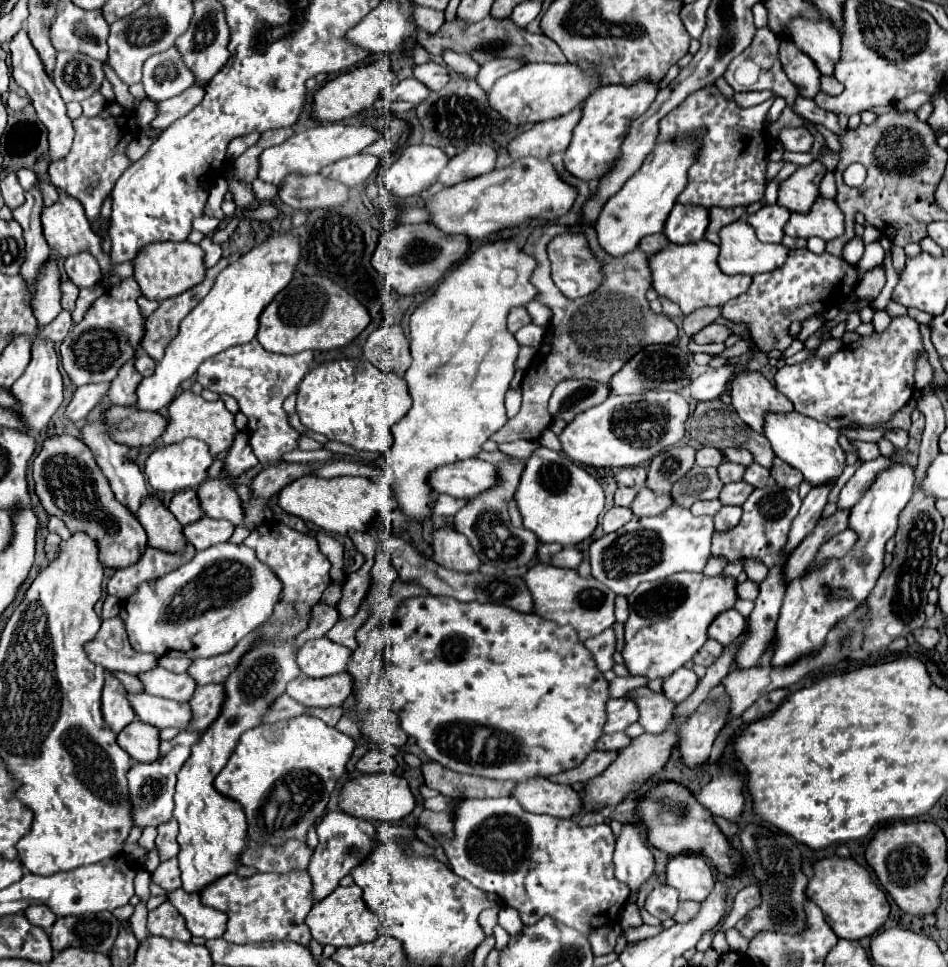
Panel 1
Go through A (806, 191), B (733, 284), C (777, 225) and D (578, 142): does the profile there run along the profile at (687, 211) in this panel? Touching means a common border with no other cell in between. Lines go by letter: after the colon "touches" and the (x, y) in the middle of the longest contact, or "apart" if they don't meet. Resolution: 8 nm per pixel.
A: apart
B: touches (687, 243)
C: apart
D: apart

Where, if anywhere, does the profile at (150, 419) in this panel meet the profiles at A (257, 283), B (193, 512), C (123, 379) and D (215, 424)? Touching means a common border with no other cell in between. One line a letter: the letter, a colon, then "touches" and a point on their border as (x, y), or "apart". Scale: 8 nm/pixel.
A: touches (146, 410)
B: apart
C: touches (122, 405)
D: touches (166, 426)

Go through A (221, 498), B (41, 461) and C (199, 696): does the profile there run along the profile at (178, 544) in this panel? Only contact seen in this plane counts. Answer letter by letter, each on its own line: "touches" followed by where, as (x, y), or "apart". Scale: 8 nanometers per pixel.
A: apart
B: touches (143, 528)
C: apart

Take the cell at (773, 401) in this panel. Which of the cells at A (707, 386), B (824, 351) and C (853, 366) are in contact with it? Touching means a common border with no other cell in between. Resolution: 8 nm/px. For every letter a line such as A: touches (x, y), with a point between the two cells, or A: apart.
A: touches (731, 378)
B: apart
C: touches (785, 396)

